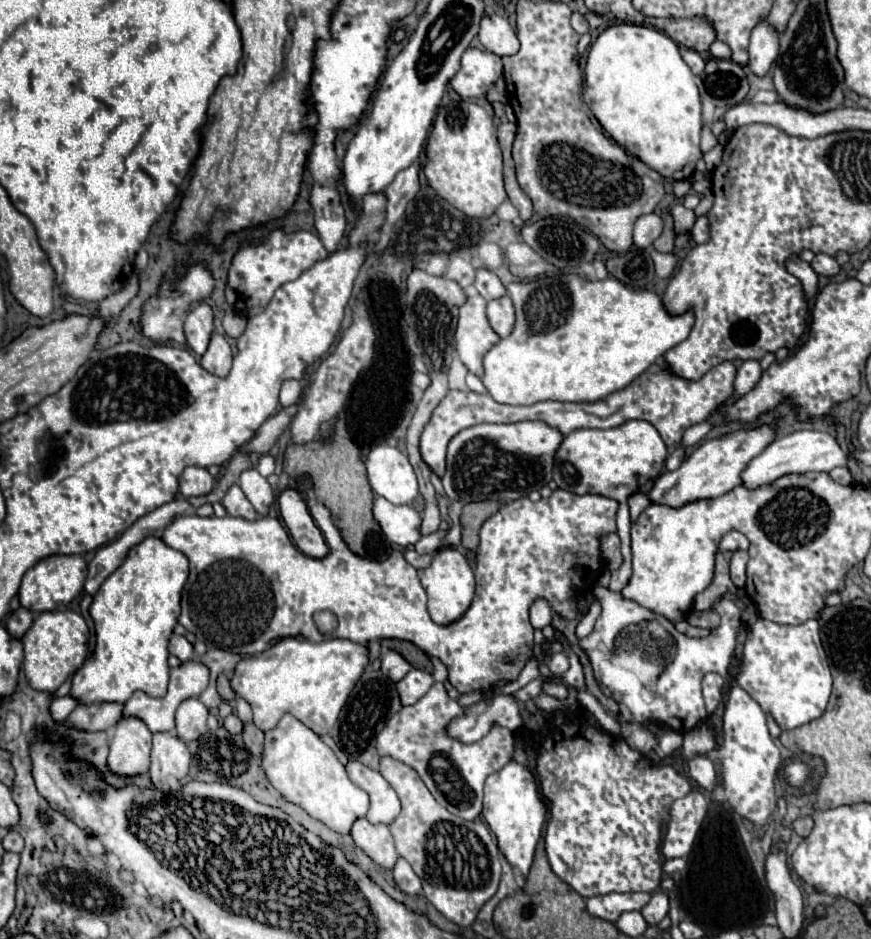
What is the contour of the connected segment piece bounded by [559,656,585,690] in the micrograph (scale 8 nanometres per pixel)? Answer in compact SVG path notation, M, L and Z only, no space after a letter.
M571 656L571 668L559 678L563 684L573 684L581 690L585 690L585 680L583 680L583 670L581 670L581 664L577 660L577 656Z

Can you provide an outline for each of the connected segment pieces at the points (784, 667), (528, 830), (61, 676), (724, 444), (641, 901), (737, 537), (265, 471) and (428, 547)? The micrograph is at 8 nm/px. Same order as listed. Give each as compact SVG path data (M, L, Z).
M759 618L747 632L737 686L771 714L783 730L795 730L819 718L827 708L833 678L822 646L818 620L812 619L797 626L781 626Z
M511 760L499 772L487 778L483 804L485 804L485 814L483 814L485 822L489 824L491 832L497 836L499 850L503 852L503 856L511 866L519 868L523 876L527 876L533 862L535 846L541 838L541 826L545 824L545 816L547 816L547 806L537 788L533 772L527 766Z
M73 610L41 612L35 618L35 624L23 636L23 648L25 648L23 670L29 684L35 690L55 692L85 662L89 654L89 642L91 642L91 632L81 614Z
M761 424L757 428L741 428L729 434L723 434L719 438L707 440L701 446L693 450L689 458L683 460L683 464L675 472L665 472L657 478L653 490L649 492L651 502L655 504L667 504L667 506L683 506L693 500L701 498L717 498L727 494L731 488L741 484L741 472L747 468L747 464L759 456L773 440L777 438L777 426Z
M627 892L627 894L605 894L605 896L593 896L587 898L587 910L591 916L603 918L607 922L615 922L623 912L629 910L641 910L651 894L647 892Z
M727 532L727 534L721 538L719 548L721 548L721 550L729 550L729 552L747 550L747 548L749 548L749 540L747 540L741 532Z
M269 453L261 455L256 468L262 476L271 475L275 471L275 459Z
M437 530L433 534L421 536L421 540L415 544L415 550L419 554L435 554L443 546L443 536L445 534L447 534L447 530Z

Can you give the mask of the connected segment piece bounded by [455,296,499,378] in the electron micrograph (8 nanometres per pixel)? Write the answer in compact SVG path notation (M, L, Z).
M483 296L469 298L459 310L459 324L455 332L455 348L461 362L475 376L483 376L481 360L485 352L499 342L499 336L487 322L485 316L487 300Z

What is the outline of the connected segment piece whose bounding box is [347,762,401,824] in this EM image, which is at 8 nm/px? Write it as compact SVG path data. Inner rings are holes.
M349 762L347 774L351 782L355 782L369 794L371 806L367 812L367 820L371 824L389 824L401 812L401 804L395 790L377 770L371 770L359 762Z

